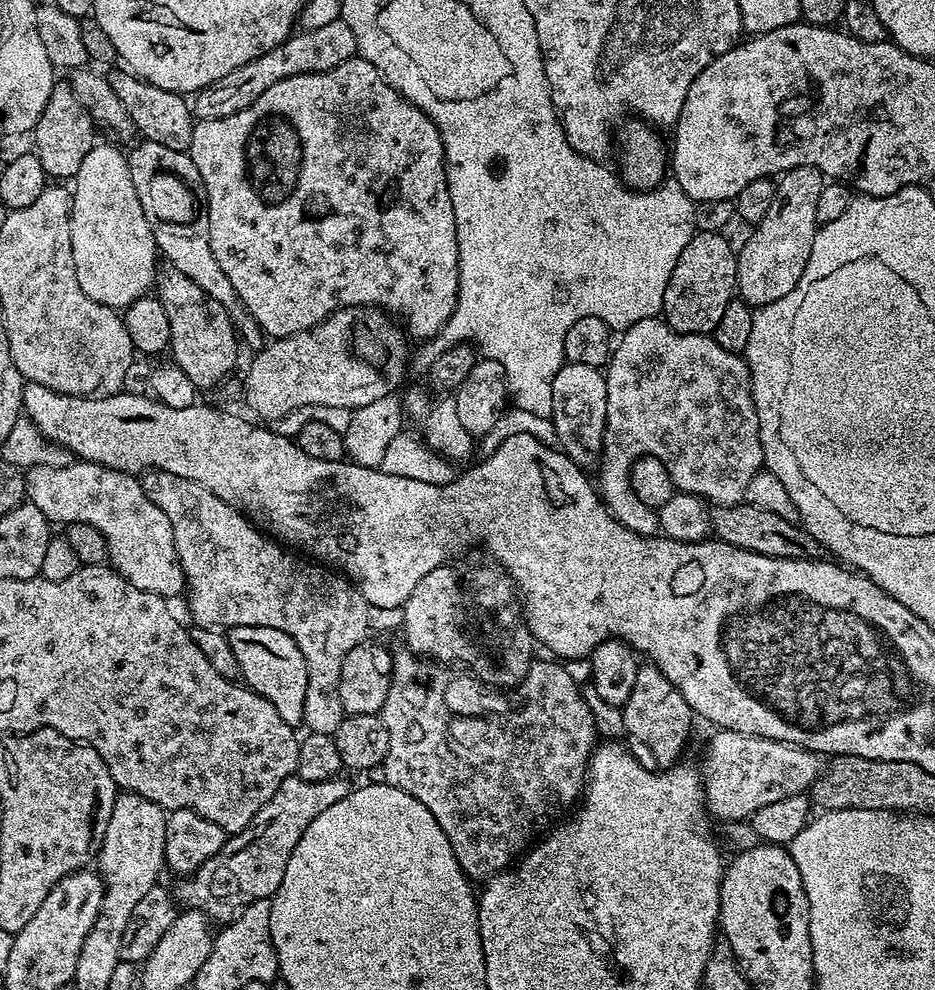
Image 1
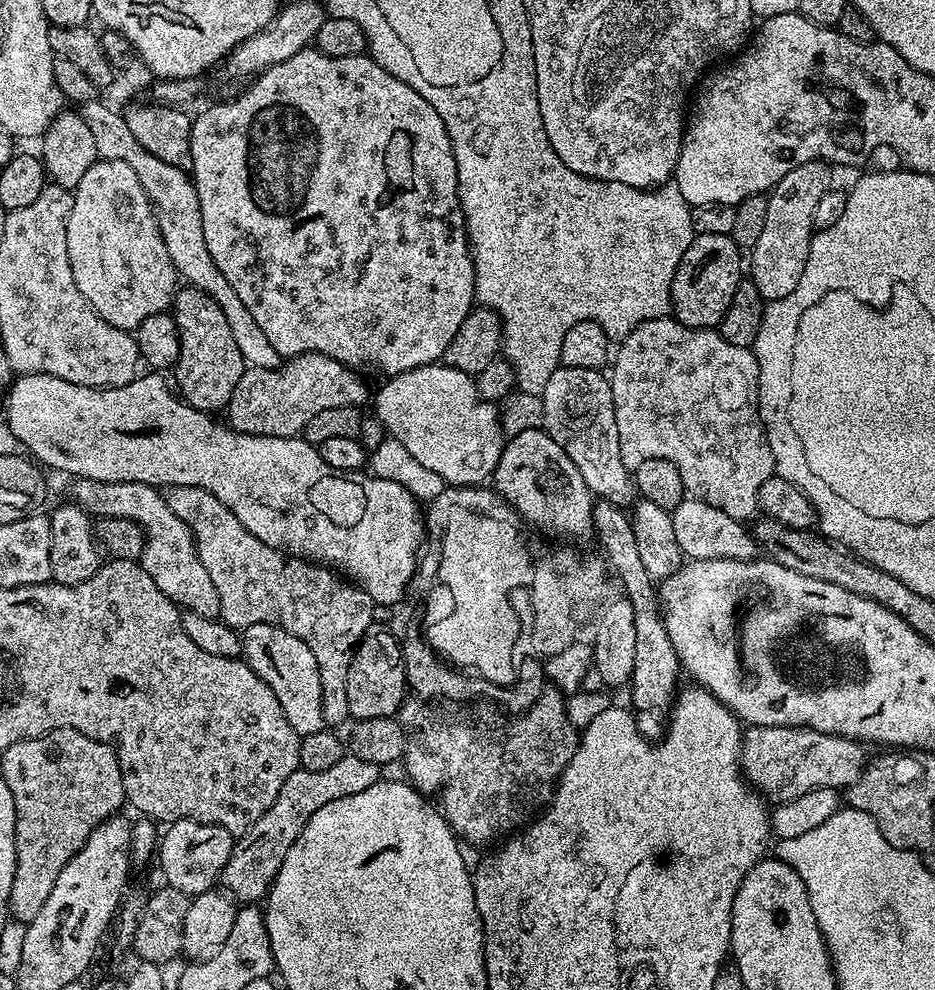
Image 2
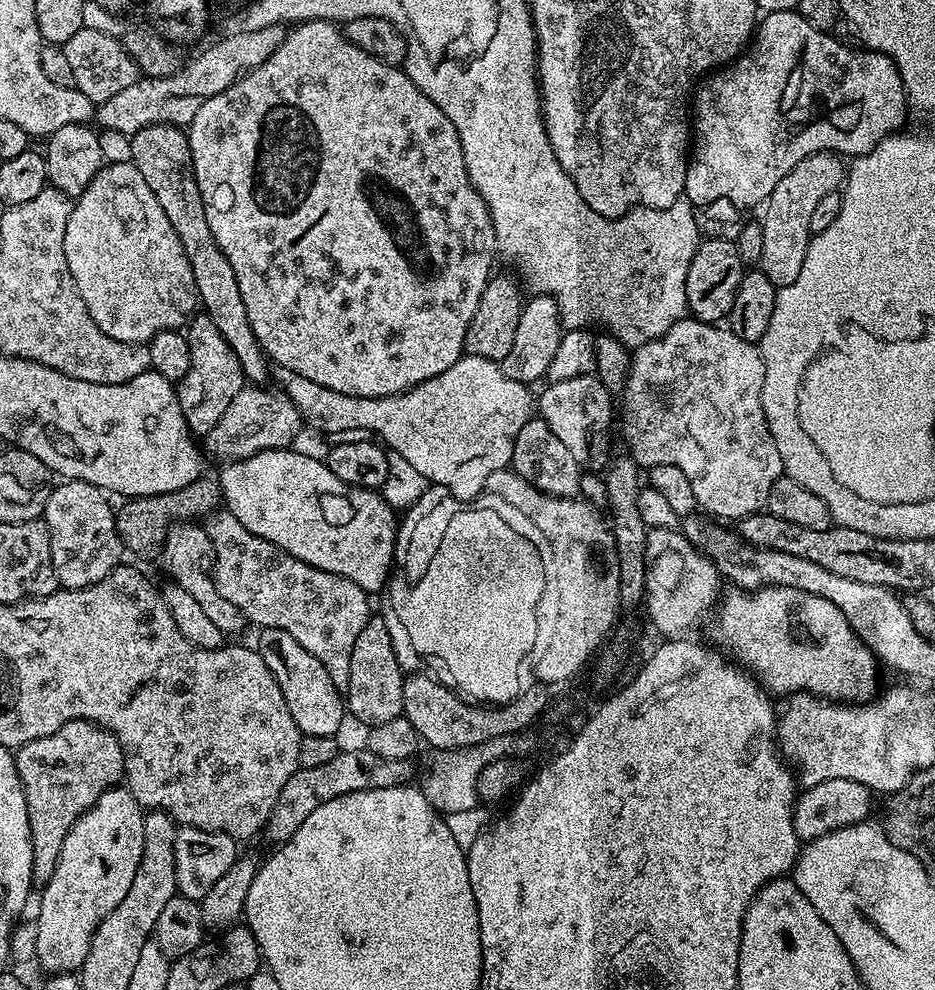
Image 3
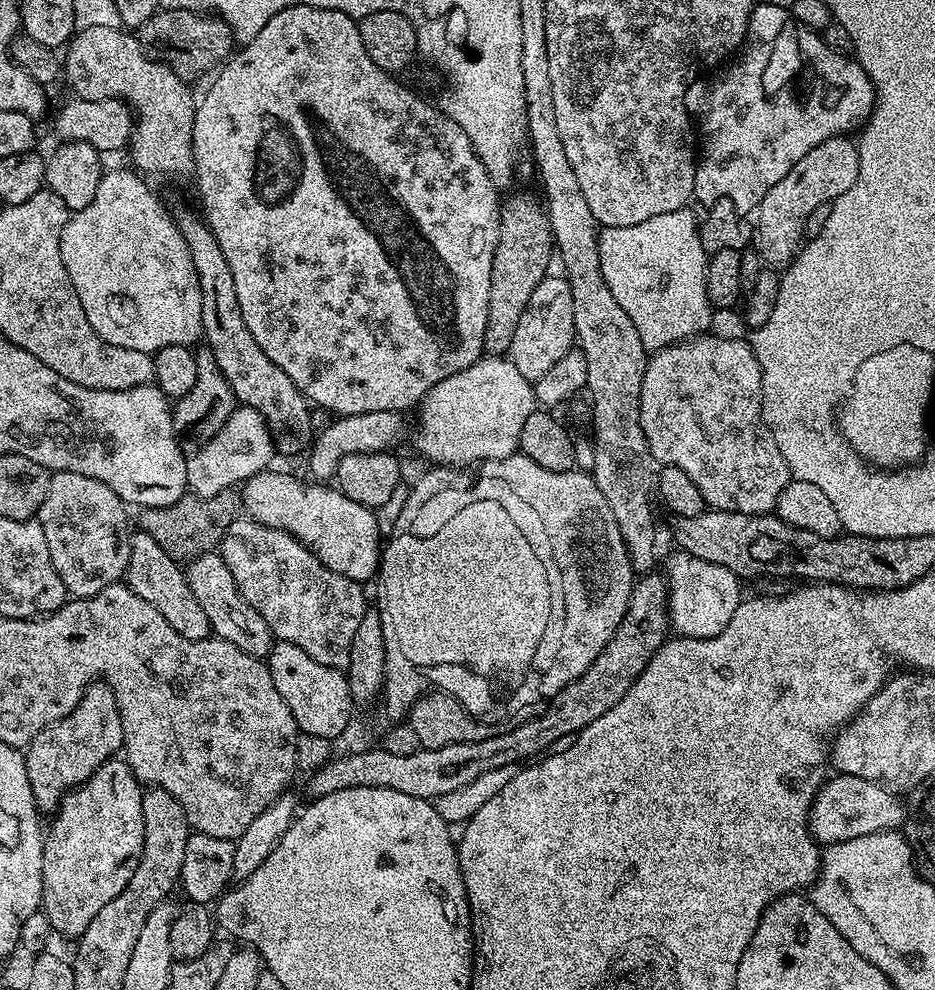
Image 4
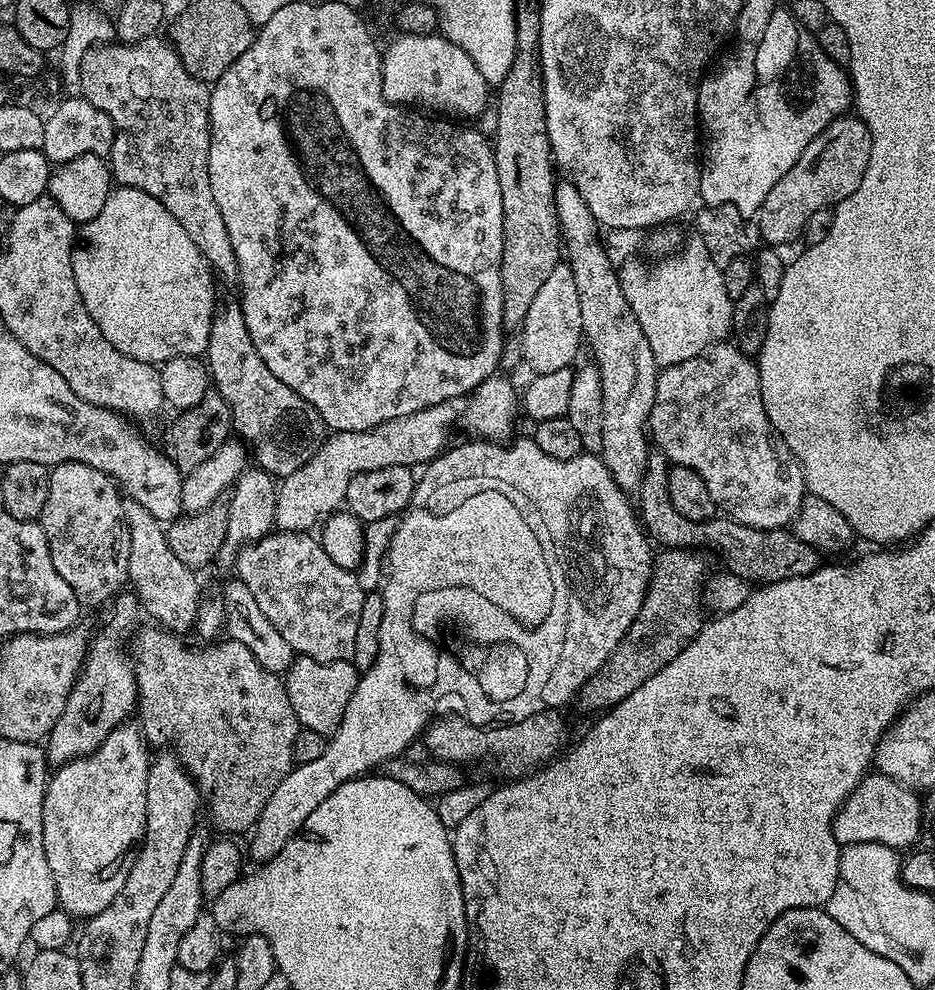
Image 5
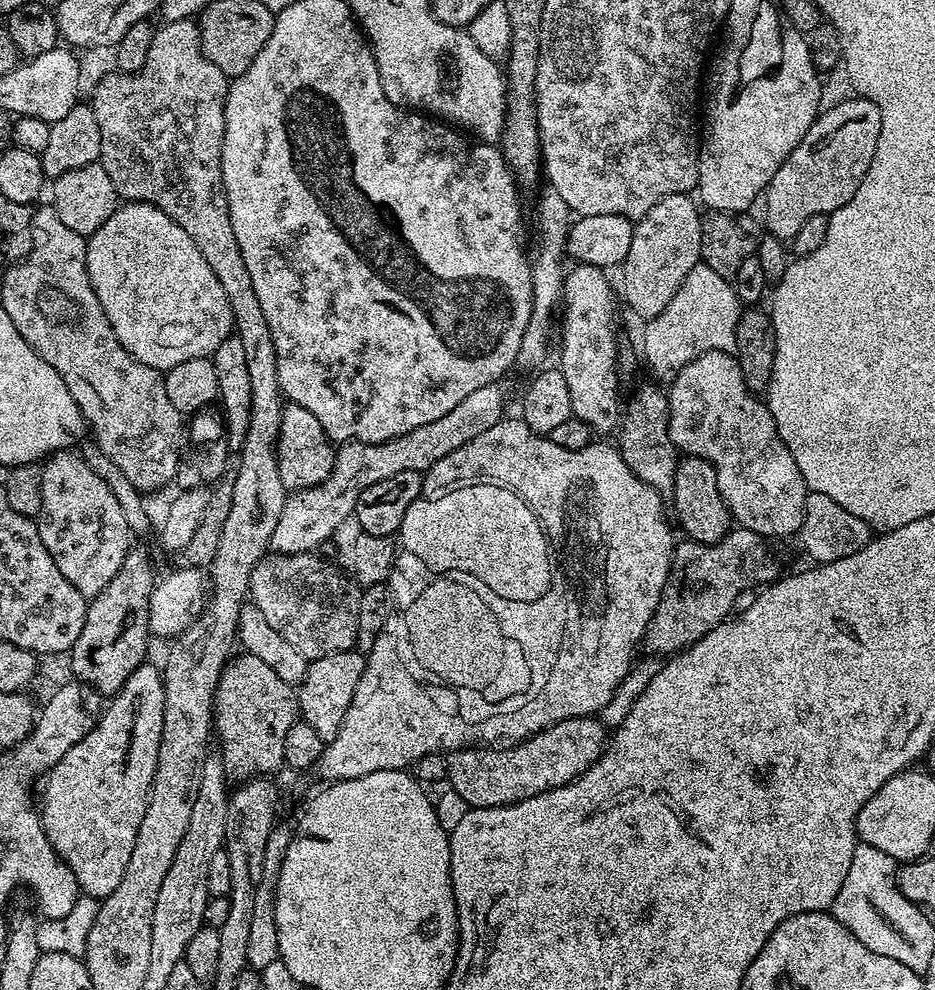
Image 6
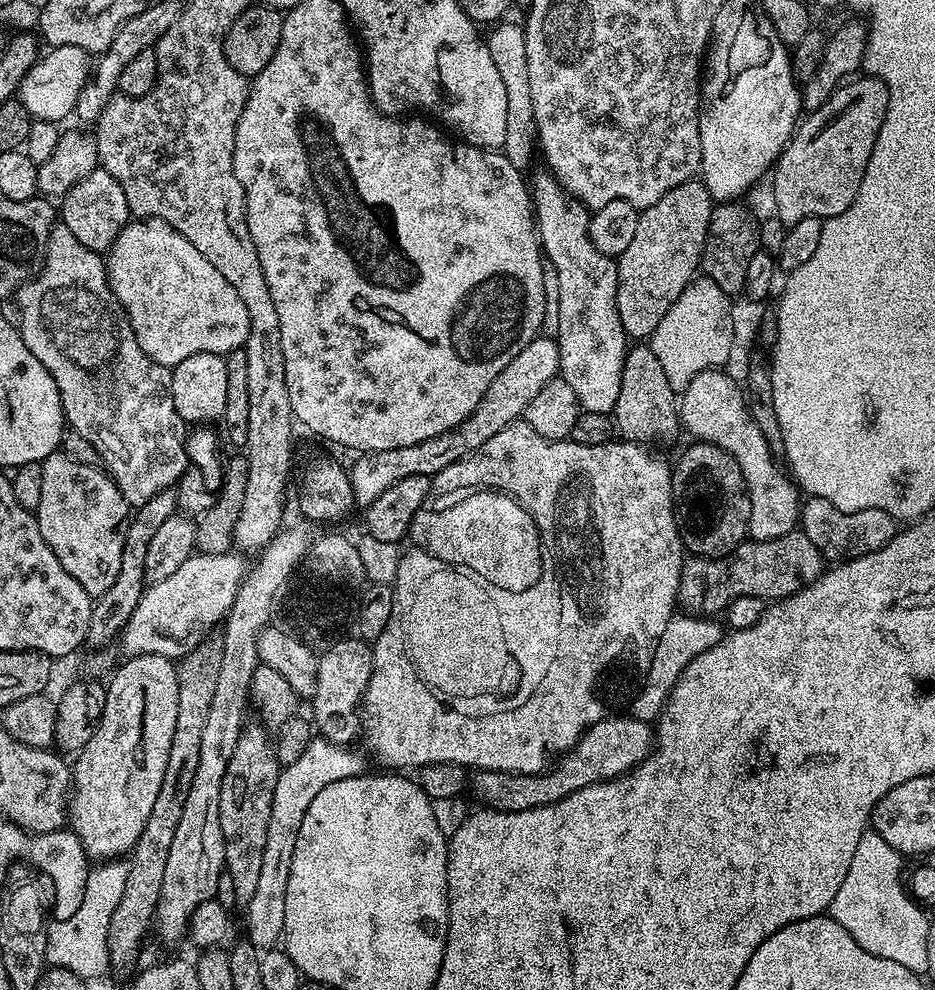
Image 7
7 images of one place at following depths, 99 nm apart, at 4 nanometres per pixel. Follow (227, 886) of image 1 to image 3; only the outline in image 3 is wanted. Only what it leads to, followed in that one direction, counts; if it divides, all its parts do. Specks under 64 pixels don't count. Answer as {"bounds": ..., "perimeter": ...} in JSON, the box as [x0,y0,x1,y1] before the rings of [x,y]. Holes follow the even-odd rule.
{"bounds":[266,746,412,846],"perimeter":[[[367,746],[342,750],[330,762],[322,766],[297,768],[296,773],[282,786],[282,794],[278,794],[278,802],[274,802],[274,810],[266,825],[266,836],[273,840],[273,845],[279,846],[291,838],[294,830],[318,810],[322,802],[330,798],[338,798],[342,794],[354,794],[362,790],[375,788],[399,788],[407,785],[412,776],[412,760],[398,758],[378,758]]]}

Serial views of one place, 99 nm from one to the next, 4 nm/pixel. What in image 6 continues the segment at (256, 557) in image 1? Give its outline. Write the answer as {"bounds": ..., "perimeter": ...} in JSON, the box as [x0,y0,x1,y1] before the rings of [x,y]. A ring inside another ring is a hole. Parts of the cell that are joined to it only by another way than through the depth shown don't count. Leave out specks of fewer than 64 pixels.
{"bounds":[250,552,362,662],"perimeter":[[[299,552],[298,554],[265,555],[257,562],[250,578],[251,603],[262,610],[262,618],[291,642],[310,662],[326,658],[330,654],[351,652],[356,648],[358,638],[358,602],[362,588],[349,573],[341,570],[335,563],[323,560],[316,552]]]}

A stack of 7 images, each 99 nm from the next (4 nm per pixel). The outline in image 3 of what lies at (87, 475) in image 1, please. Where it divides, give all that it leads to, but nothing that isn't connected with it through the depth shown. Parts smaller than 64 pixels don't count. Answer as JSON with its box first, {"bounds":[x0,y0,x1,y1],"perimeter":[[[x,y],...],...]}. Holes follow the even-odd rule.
{"bounds":[163,522,246,637],"perimeter":[[[196,522],[173,524],[172,529],[168,531],[168,537],[164,539],[163,560],[164,568],[168,571],[167,579],[171,583],[182,586],[182,590],[188,591],[198,602],[200,609],[210,617],[210,622],[214,622],[214,626],[218,626],[218,630],[224,632],[225,637],[235,637],[232,636],[235,632],[246,628],[245,618],[238,610],[238,606],[234,606],[234,602],[226,602],[226,598],[222,598],[212,577],[212,567],[216,561],[216,555],[214,546],[208,537],[207,527]]]}

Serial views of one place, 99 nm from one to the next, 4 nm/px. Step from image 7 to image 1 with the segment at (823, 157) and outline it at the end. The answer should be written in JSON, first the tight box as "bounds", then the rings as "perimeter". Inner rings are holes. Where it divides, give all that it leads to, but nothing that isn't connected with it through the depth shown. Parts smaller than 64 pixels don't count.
{"bounds":[736,166,826,309],"perimeter":[[[810,166],[792,168],[783,173],[770,202],[770,210],[766,210],[760,223],[749,231],[752,233],[748,241],[739,245],[736,288],[739,299],[753,309],[778,302],[778,298],[786,298],[786,294],[798,286],[798,278],[802,278],[802,270],[806,270],[806,262],[810,262],[810,250],[814,246],[814,234],[818,227],[818,194],[822,194],[825,183],[826,177]]]}

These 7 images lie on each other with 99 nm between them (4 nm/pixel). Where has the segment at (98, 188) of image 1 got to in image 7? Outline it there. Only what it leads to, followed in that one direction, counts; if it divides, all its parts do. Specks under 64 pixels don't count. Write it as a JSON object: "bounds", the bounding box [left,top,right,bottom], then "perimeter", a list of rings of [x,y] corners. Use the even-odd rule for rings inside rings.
{"bounds":[106,218,250,370],"perimeter":[[[136,218],[129,222],[108,249],[106,267],[110,290],[124,307],[134,338],[138,338],[138,346],[142,346],[154,362],[171,370],[178,362],[190,358],[190,354],[227,357],[228,353],[243,349],[250,334],[250,314],[246,314],[246,306],[242,298],[238,298],[238,290],[234,290],[234,286],[214,270],[214,265],[206,262],[206,258],[198,254],[198,249],[190,246],[190,242],[186,242],[186,238],[182,238],[182,234],[178,234],[178,230],[166,221]]]}

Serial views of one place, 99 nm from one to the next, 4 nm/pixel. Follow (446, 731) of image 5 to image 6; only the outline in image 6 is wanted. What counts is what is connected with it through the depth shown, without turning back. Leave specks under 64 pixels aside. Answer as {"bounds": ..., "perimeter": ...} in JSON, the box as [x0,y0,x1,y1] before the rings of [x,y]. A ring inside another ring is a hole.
{"bounds":[446,716,609,808],"perimeter":[[[579,716],[558,722],[511,746],[458,748],[447,753],[446,784],[469,808],[510,806],[578,779],[587,768],[594,766],[609,739],[609,729],[596,716]]]}

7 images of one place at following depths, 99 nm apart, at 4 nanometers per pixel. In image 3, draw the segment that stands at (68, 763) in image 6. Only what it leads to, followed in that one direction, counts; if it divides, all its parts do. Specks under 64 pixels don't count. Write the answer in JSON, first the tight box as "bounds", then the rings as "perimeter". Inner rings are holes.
{"bounds":[34,787,145,973],"perimeter":[[[127,787],[108,788],[102,794],[102,798],[98,798],[98,802],[94,806],[90,806],[90,810],[86,810],[76,819],[70,834],[66,834],[66,842],[62,842],[62,854],[58,854],[58,866],[54,870],[50,882],[43,885],[41,891],[44,893],[40,896],[40,913],[34,917],[34,923],[38,930],[38,950],[36,951],[35,963],[37,965],[41,964],[46,970],[45,973],[75,973],[79,970],[86,962],[86,954],[90,950],[94,930],[100,925],[102,918],[106,918],[106,914],[110,914],[110,910],[114,910],[114,906],[118,906],[118,902],[122,902],[122,898],[126,898],[126,890],[130,890],[130,882],[134,882],[134,874],[138,874],[138,862],[142,862],[142,822],[144,821],[144,813],[145,809],[141,808],[140,803],[136,801],[134,794],[128,791]]]}

